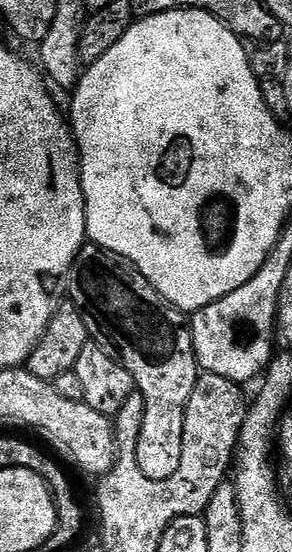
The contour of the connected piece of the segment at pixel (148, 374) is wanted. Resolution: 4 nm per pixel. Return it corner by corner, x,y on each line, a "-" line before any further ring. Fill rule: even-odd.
86,245
78,253
72,270
66,276
66,295
84,314
89,340
110,353
110,357
114,357
114,361
118,361
118,365
130,373
136,382
136,391
144,399
144,419
140,423
136,446
138,469
142,469
150,481
166,481
174,477
174,473
178,473
178,465
182,465
186,409
202,374
194,353
189,316
167,303
154,289
154,285
142,277
138,268
95,245

